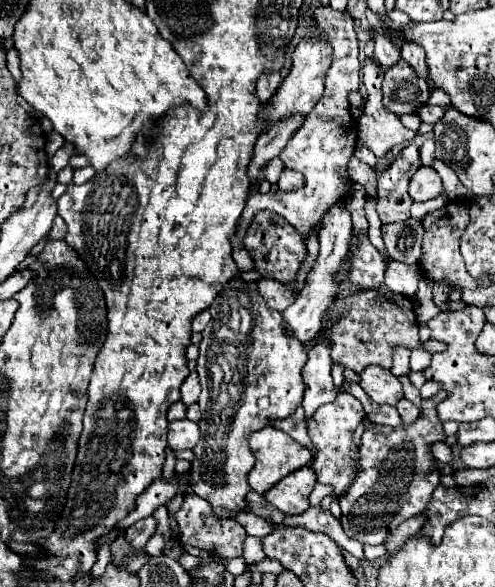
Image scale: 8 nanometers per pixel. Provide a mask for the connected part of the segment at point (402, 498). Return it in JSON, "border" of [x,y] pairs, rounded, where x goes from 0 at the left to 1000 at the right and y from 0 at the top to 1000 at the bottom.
{"border":[[[887,666],[871,680],[851,687],[851,710],[834,724],[810,724],[802,731],[778,724],[754,724],[729,744],[725,758],[725,789],[721,789],[721,819],[705,830],[701,843],[685,850],[689,860],[689,898],[725,925],[770,928],[778,915],[814,888],[842,881],[863,864],[879,830],[887,826],[891,809],[859,809],[883,806],[875,796],[875,775],[867,772],[867,758],[879,751],[895,751],[899,738],[891,731],[891,717],[883,714],[883,687],[899,676],[899,666]]]}

